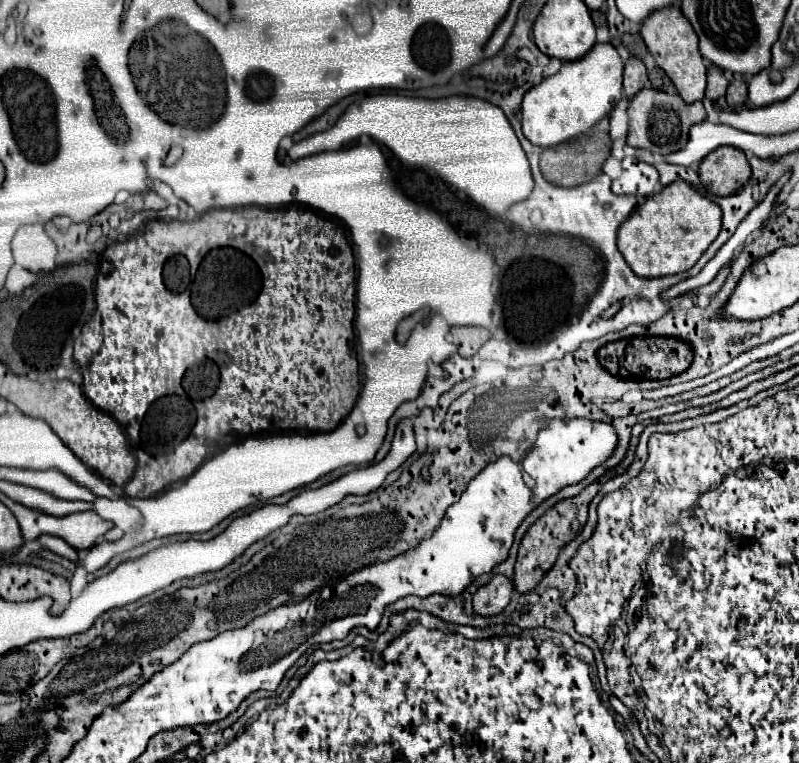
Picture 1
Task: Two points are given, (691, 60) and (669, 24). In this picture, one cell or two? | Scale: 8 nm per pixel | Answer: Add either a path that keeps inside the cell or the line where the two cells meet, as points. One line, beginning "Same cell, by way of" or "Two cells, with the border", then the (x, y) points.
Same cell, by way of (681, 44)

